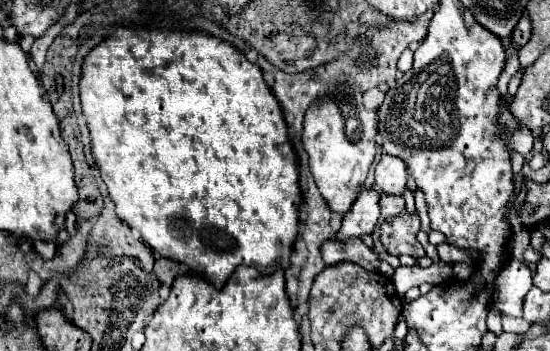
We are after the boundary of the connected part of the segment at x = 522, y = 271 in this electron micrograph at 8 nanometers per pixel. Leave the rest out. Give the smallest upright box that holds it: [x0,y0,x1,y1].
[494,259,532,317]

